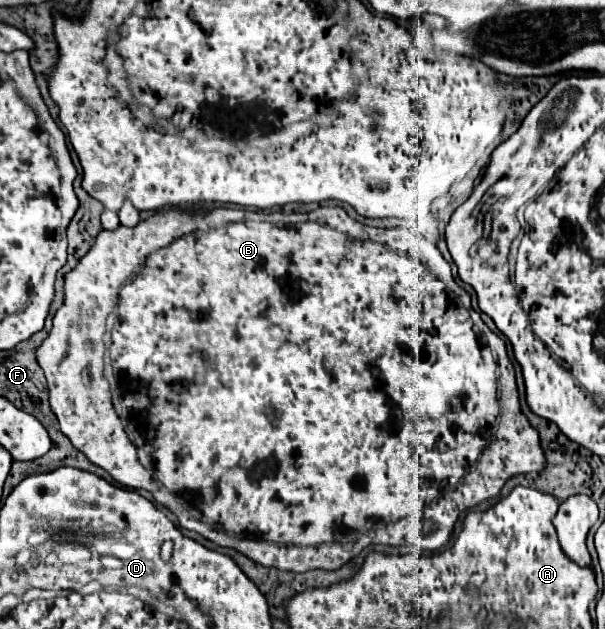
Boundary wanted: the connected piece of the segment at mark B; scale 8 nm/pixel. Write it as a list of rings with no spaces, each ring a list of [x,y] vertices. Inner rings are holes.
[[[216,207],[212,215],[190,215],[184,211],[170,209],[168,213],[156,213],[146,221],[140,221],[140,225],[136,225],[134,229],[120,225],[120,229],[114,229],[114,231],[100,231],[100,235],[96,237],[96,243],[94,243],[94,245],[100,245],[100,251],[94,253],[94,245],[92,245],[90,251],[80,259],[80,263],[66,275],[64,305],[56,311],[52,319],[54,327],[38,347],[36,359],[44,369],[48,389],[50,389],[50,407],[60,421],[60,431],[72,441],[72,445],[80,449],[92,463],[96,463],[106,473],[110,473],[116,483],[150,491],[158,503],[166,505],[178,517],[184,529],[196,531],[220,547],[236,549],[246,557],[250,557],[252,561],[266,567],[272,565],[284,571],[296,571],[296,573],[304,573],[310,569],[338,569],[344,563],[348,563],[352,557],[356,557],[364,547],[374,543],[382,543],[382,545],[410,543],[410,545],[434,551],[442,547],[450,537],[450,546],[445,545],[442,548],[448,549],[452,547],[456,537],[462,531],[466,517],[466,513],[462,511],[482,501],[485,502],[476,506],[476,510],[489,509],[502,499],[498,493],[504,487],[506,479],[518,473],[538,473],[544,469],[544,453],[540,447],[538,431],[530,425],[530,421],[520,411],[518,389],[516,389],[512,367],[502,365],[496,377],[498,363],[490,347],[486,345],[486,341],[474,331],[474,321],[470,317],[468,301],[462,299],[464,289],[454,283],[454,277],[450,277],[450,265],[442,259],[436,245],[426,241],[422,235],[414,235],[408,229],[368,227],[348,217],[346,211],[340,207],[320,207],[309,213],[289,214],[253,212],[237,207]],[[121,401],[126,419],[134,423],[134,427],[140,431],[142,437],[146,433],[146,441],[150,443],[150,447],[154,437],[154,455],[152,455],[154,469],[150,471],[144,469],[144,467],[151,468],[151,456],[145,448],[149,446],[145,445],[136,451],[136,445],[130,445],[132,441],[128,439],[124,423],[120,421],[117,413],[118,409],[122,408],[119,405]],[[148,417],[154,419],[154,423],[150,423]],[[386,471],[392,471],[390,479]],[[150,473],[162,487],[170,487],[170,491],[174,493],[158,487],[158,483],[150,479]],[[176,493],[188,499],[190,503],[194,495],[194,501],[200,501],[206,515],[194,515],[194,511],[190,511],[190,507],[186,507],[186,503],[182,503],[182,499],[178,499]]]

